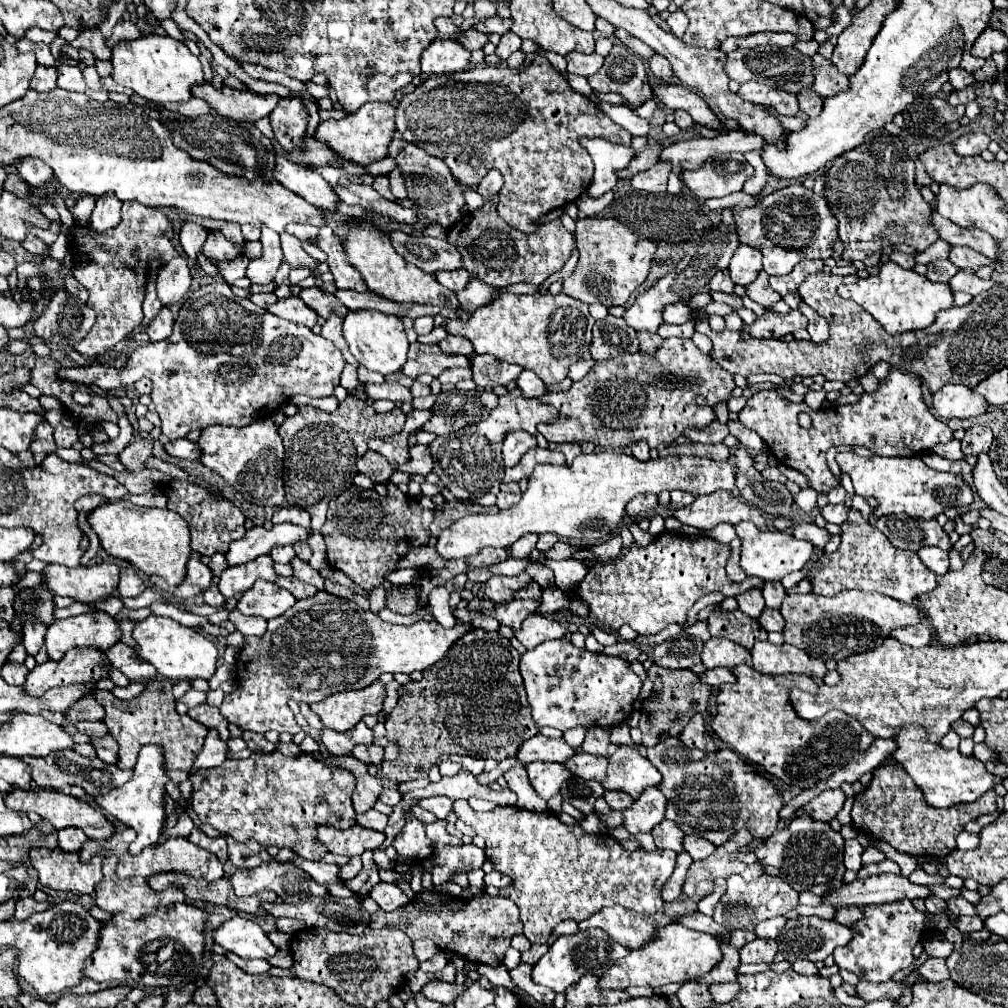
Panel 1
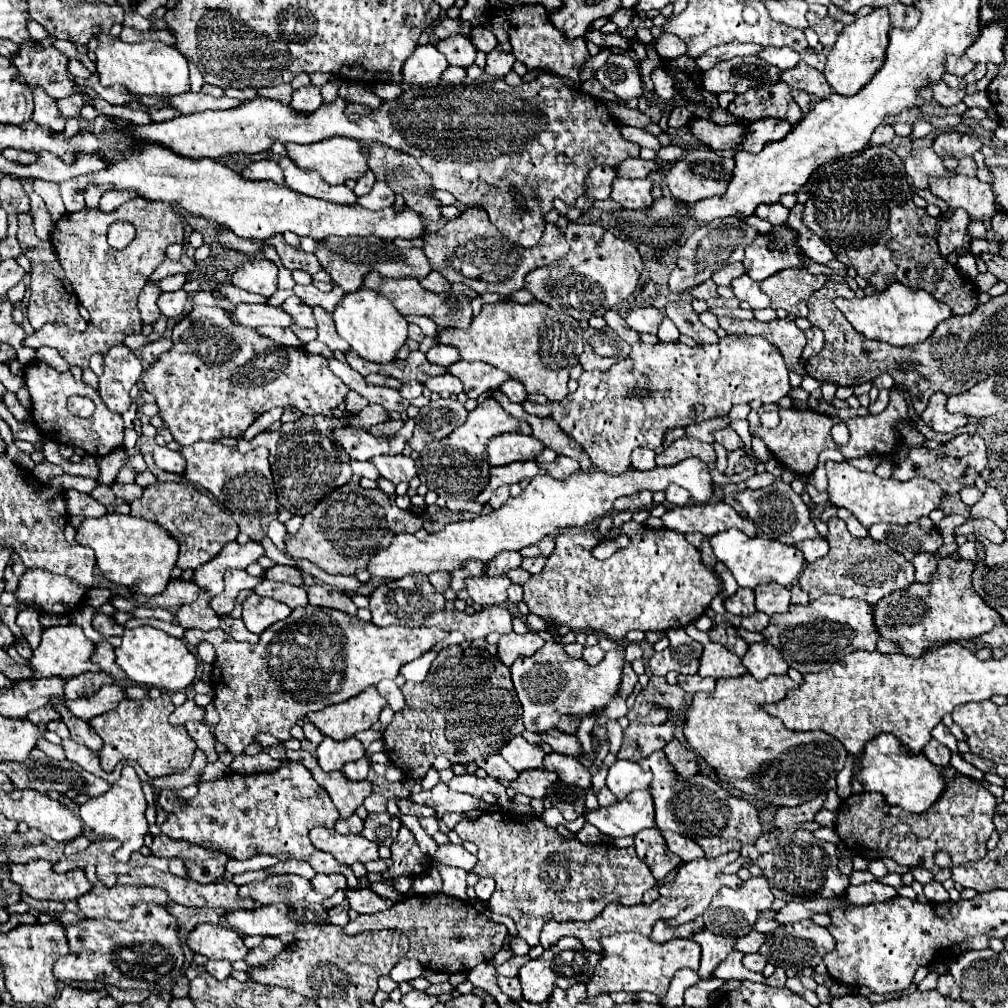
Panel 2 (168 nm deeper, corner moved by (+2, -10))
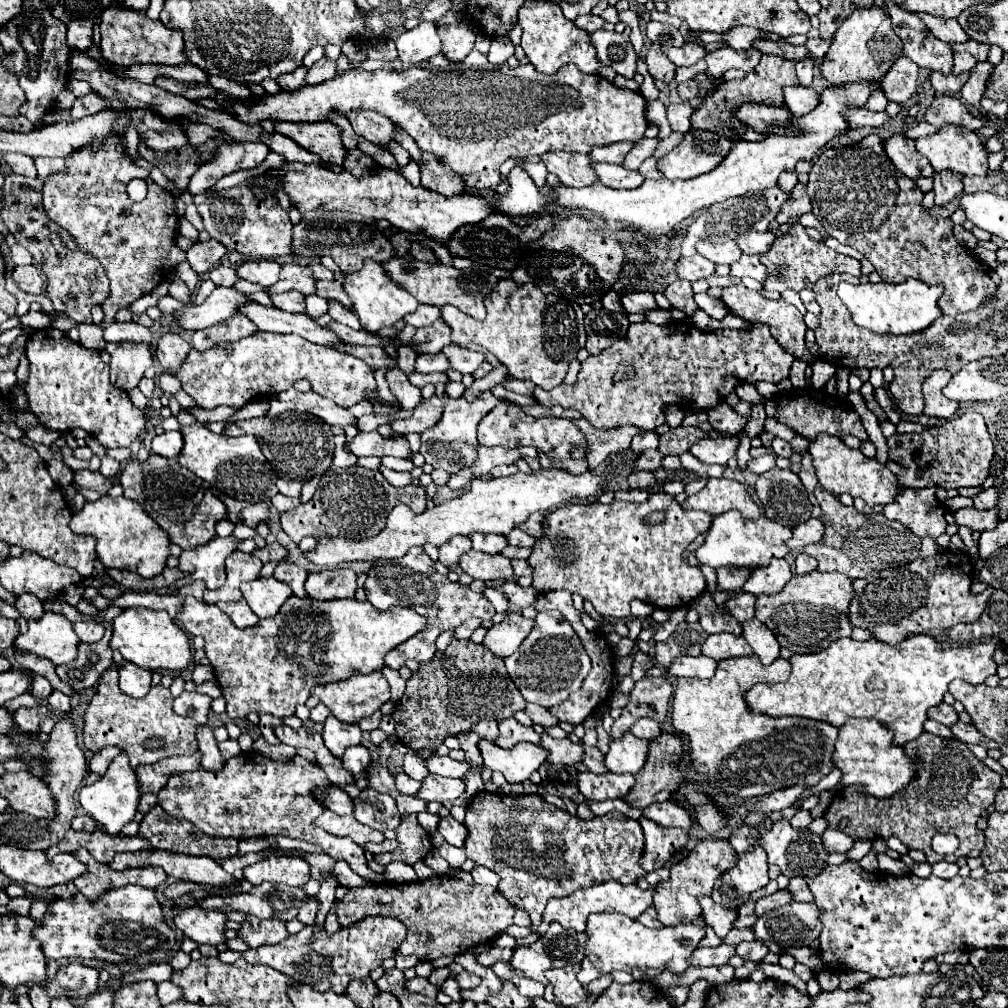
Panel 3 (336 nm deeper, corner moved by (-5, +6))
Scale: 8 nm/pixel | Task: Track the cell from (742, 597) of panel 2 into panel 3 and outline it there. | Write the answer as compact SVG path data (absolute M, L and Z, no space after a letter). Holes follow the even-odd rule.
M718 568L718 588L724 592L740 592L744 580L748 580L748 568Z

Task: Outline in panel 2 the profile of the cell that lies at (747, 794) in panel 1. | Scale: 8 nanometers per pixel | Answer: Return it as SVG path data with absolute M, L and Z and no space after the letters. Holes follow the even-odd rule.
M663 750L653 752L643 758L641 768L653 774L649 792L655 800L655 822L659 830L671 830L681 836L689 836L689 840L697 842L707 858L715 858L719 854L739 850L745 844L755 844L763 834L763 826L759 820L759 808L749 800L737 798L725 788L721 788L713 776L697 774L691 778L681 778L677 770L669 764Z

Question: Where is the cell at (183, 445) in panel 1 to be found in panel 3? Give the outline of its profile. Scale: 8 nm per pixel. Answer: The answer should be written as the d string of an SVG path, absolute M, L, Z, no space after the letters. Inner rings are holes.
M162 432L152 438L152 452L164 458L176 458L182 448L182 434L180 432Z

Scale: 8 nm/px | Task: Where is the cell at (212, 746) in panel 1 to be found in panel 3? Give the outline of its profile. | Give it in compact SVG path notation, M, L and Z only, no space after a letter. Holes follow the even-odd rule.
M194 752L192 756L170 756L156 764L150 764L150 766L148 764L138 766L136 778L138 778L140 792L144 792L144 794L158 792L166 784L168 776L178 774L178 772L198 770L198 762L200 762L200 752Z

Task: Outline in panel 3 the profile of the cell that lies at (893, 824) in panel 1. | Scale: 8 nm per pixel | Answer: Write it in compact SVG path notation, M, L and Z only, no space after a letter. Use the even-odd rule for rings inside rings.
M922 732L916 740L908 742L902 746L902 750L906 754L912 754L914 760L914 768L916 768L916 778L900 792L896 792L890 798L882 798L876 800L874 796L868 796L862 790L856 788L844 788L844 792L836 792L836 796L832 798L830 808L824 812L824 820L828 822L830 830L838 830L840 822L846 820L846 828L844 832L856 840L856 838L864 838L864 840L874 840L874 838L888 838L888 836L896 836L900 838L902 844L906 844L908 848L920 850L926 854L926 862L934 864L938 860L948 860L948 862L956 862L960 856L968 856L970 850L982 850L984 848L984 832L976 826L980 812L986 810L990 804L994 804L994 796L996 792L1002 788L1002 780L996 772L992 772L984 762L980 762L964 742L956 740L956 738L940 738L928 732ZM936 832L942 834L954 834L960 840L960 846L954 854L950 856L942 856L936 854L930 846L932 836Z

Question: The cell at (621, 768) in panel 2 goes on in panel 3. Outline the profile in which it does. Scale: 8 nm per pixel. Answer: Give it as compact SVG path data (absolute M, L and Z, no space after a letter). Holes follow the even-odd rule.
M626 732L620 740L610 742L610 750L604 758L604 764L610 772L630 772L636 774L646 760L648 742L636 738L632 732Z

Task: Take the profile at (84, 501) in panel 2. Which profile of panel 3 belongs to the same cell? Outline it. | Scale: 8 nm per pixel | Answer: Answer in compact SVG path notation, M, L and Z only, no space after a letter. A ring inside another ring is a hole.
M78 470L74 472L74 486L76 488L88 488L88 490L98 490L100 494L106 494L112 488L112 480L102 476L100 472L92 470Z

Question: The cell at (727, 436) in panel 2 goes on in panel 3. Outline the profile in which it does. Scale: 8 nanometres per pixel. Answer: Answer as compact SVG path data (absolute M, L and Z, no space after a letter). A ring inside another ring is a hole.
M720 402L716 408L708 410L708 422L720 434L738 434L748 420L750 420L748 416L736 414L734 408L728 406L726 402Z

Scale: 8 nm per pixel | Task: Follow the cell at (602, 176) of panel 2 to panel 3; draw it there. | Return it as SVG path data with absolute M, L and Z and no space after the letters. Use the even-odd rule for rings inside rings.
M546 152L540 156L540 160L546 164L548 172L556 174L566 186L582 188L596 182L596 176L592 176L592 162L586 154Z

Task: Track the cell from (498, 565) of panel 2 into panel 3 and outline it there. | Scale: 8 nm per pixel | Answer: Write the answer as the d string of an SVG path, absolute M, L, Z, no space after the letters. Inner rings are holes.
M472 532L468 536L472 540L472 548L486 552L486 554L500 554L502 548L508 546L506 538L502 538L500 534L480 534L480 532Z

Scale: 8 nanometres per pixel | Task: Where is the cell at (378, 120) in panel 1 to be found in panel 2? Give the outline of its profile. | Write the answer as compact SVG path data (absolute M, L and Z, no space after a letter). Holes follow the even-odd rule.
M331 136L327 140L321 140L317 144L285 144L287 148L287 154L291 156L291 160L305 168L305 170L315 170L321 174L323 180L327 180L329 184L343 184L347 182L349 178L357 180L361 178L367 170L369 170L369 150L353 140L353 138L345 138L345 136Z

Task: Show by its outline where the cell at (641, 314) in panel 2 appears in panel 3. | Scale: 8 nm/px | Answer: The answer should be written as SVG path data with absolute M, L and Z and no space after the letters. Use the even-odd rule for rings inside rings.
M630 292L630 294L622 294L620 296L620 304L624 308L624 312L646 312L656 308L654 296L650 292Z

